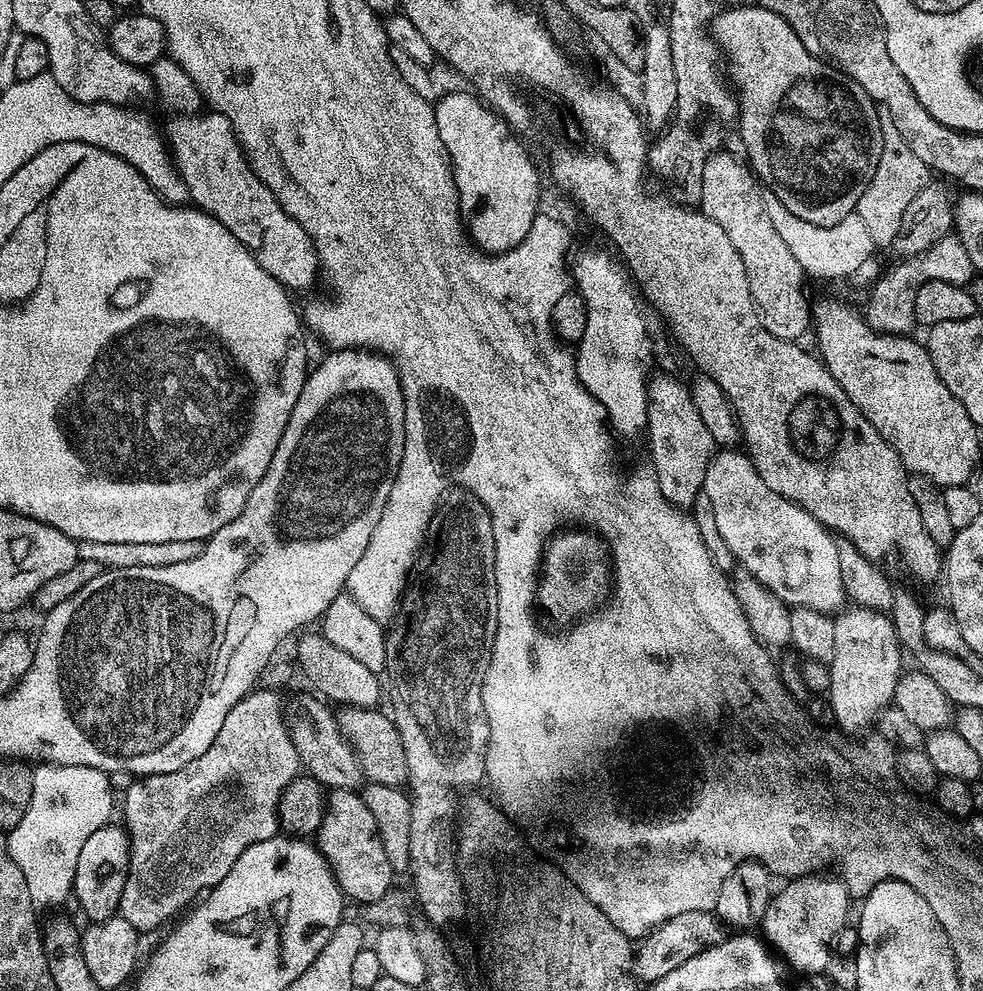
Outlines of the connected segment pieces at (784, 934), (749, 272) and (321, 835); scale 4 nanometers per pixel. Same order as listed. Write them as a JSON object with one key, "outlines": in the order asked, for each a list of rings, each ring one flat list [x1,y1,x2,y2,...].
{"outlines":[[[820,875,789,879,785,883,788,885,773,895,759,923,759,927,764,928,763,939,775,949,779,959,793,973,827,973,828,963,834,955,836,936,849,923,847,886,840,880,826,880]],[[727,150,712,153,706,170,702,170,702,198,698,208,726,230,730,242,734,242,734,250,742,254,742,266,746,266,746,278,766,330,778,338,796,342,807,328,809,331,814,320,813,309,810,304,808,308,808,296,804,293,806,273,790,252,790,246,774,230,757,177,741,157,740,160]],[[334,788,327,793,324,802,324,817,314,837,317,849,324,855,324,860,336,879,336,885,349,901,356,900,357,905,374,902,382,898,382,894,393,891,394,873,390,866,390,858,386,858,386,850,382,850,382,838,378,838,378,826,374,826,374,814,366,807,363,795,350,788]]]}

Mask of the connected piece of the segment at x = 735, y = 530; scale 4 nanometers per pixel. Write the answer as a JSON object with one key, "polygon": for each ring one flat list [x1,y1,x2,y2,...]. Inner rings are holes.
{"polygon":[[720,450,713,455,702,489,706,498,710,498,714,505,714,518,718,521,718,530,726,546,743,567,749,568,767,588,774,590,785,604,835,613,846,600,842,573,838,566,840,544,835,540,836,536,823,524,818,523,810,513,802,510,802,506,782,498,782,494,774,494,774,490,770,490,770,486,762,482,758,470,747,454,743,451,732,451,736,450]]}

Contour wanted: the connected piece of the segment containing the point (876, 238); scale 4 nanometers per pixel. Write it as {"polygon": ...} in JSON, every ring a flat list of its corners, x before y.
{"polygon":[[877,104,876,113,880,119,882,138,882,158,878,158,878,170,874,170,874,178,870,178,870,186,862,190,862,198,858,198,855,215,862,218,867,232,870,233,873,245,877,249,895,245,898,238,898,226,902,226,902,214,914,202,918,190,922,190,930,182,930,169,922,158,914,155,914,150,906,146,906,138,898,134,898,125,890,115,890,109]]}

